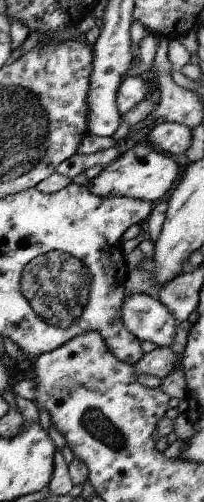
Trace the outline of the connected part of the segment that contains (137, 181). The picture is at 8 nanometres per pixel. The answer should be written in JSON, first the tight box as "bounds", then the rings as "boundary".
{"bounds":[86,143,181,204],"boundary":[[[147,143],[137,144],[119,155],[117,160],[110,162],[97,177],[89,180],[86,186],[95,196],[107,198],[107,196],[129,197],[157,204],[171,192],[175,182],[179,180],[181,160],[165,155]]]}

